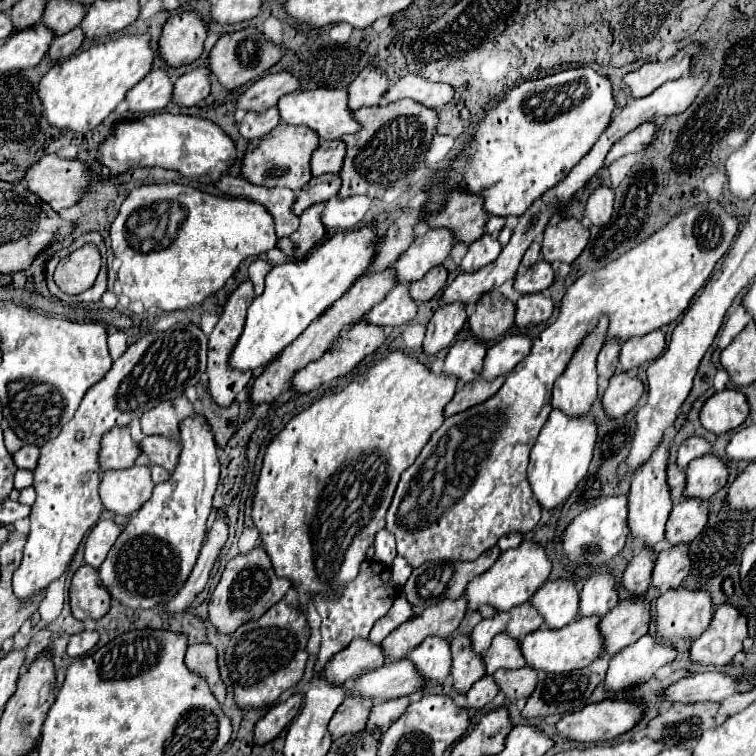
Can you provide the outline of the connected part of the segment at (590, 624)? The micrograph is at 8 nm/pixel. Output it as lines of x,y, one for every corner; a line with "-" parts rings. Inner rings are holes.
588,616
588,618
578,618
558,630
552,630
546,626
542,626
540,630
534,630
520,642
526,664
542,672
568,672
568,670
590,666
596,658
604,654
604,638
600,638
598,624
600,624
600,618

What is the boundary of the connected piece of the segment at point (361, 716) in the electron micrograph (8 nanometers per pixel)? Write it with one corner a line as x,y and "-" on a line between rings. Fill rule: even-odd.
354,694
346,696
336,714
330,720
330,734
332,738
340,738
344,734
356,734
366,728
368,710
372,710
374,702
370,698
356,698

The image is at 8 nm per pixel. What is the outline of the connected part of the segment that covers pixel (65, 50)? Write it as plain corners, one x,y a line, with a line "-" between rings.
76,26
74,30
62,34
60,38
56,36
56,38
52,40
52,46
50,46
50,50
48,50
48,56
50,56
52,60
68,58
68,56
72,56
72,54
82,46
82,42
84,42
84,30
80,30
80,26

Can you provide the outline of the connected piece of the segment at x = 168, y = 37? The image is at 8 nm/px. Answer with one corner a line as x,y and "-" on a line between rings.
194,10
172,16
162,30
160,52
170,66
192,64
204,50
208,26

